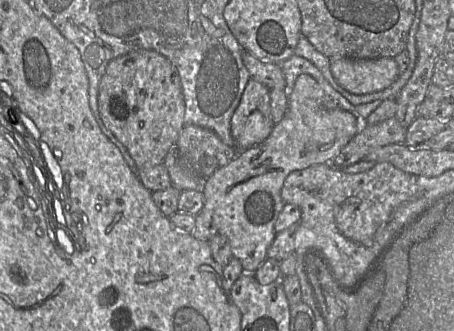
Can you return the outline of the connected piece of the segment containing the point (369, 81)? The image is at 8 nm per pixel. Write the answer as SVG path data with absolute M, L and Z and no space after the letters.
M392 57L375 59L330 58L336 81L347 91L363 95L389 87L399 75L399 67Z

